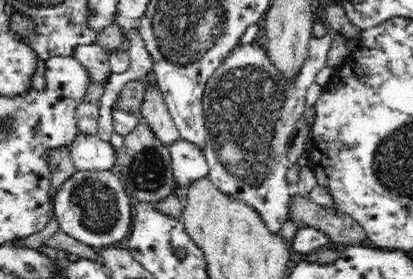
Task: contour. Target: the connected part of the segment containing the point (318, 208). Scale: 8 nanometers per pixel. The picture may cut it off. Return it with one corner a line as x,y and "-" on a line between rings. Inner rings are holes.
307,195
291,197
288,215
296,223
303,221
307,226
326,233
332,245
368,244
366,231
352,216
340,214
334,206
318,205

